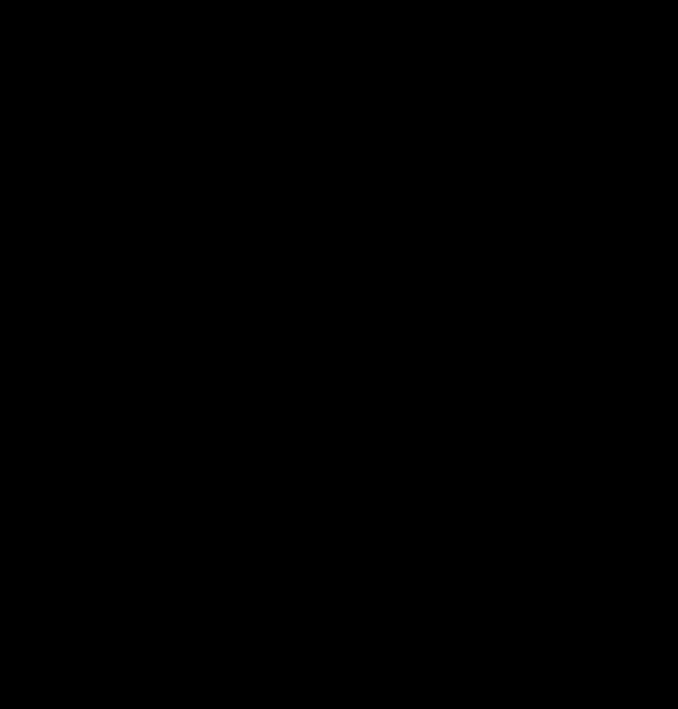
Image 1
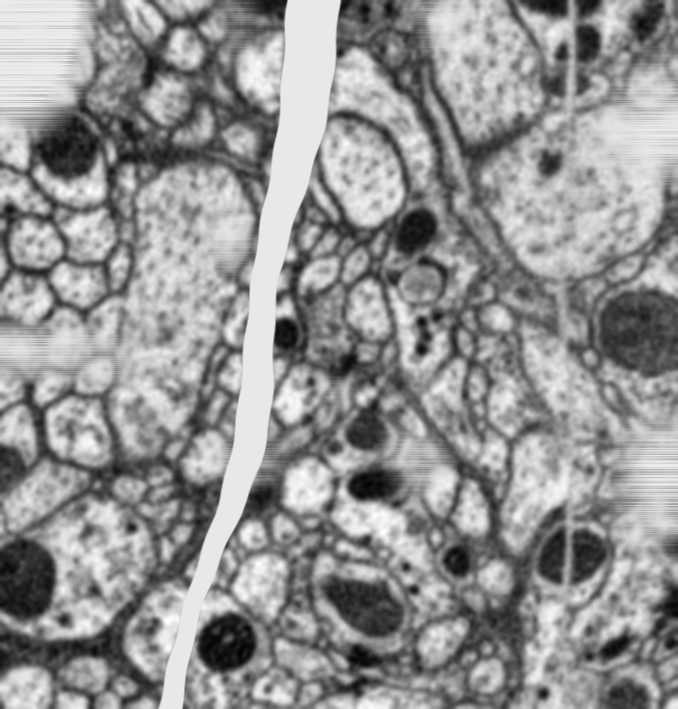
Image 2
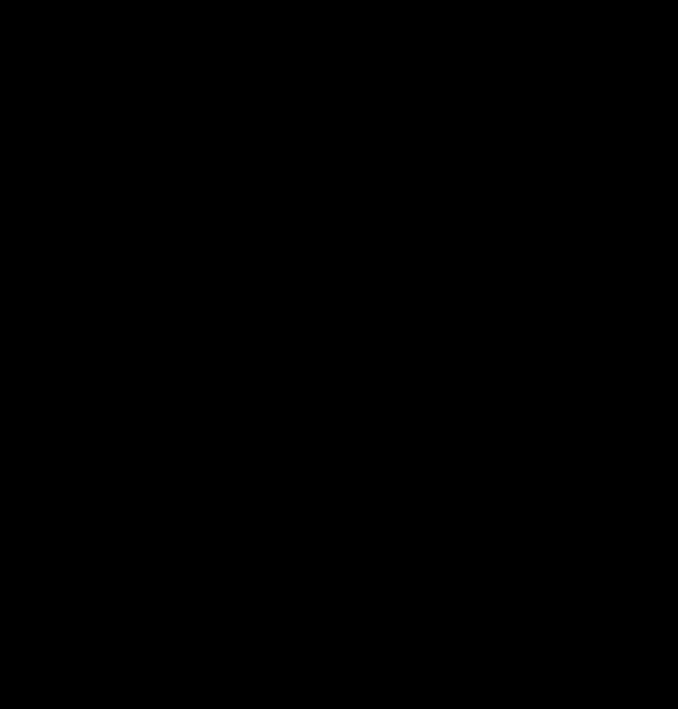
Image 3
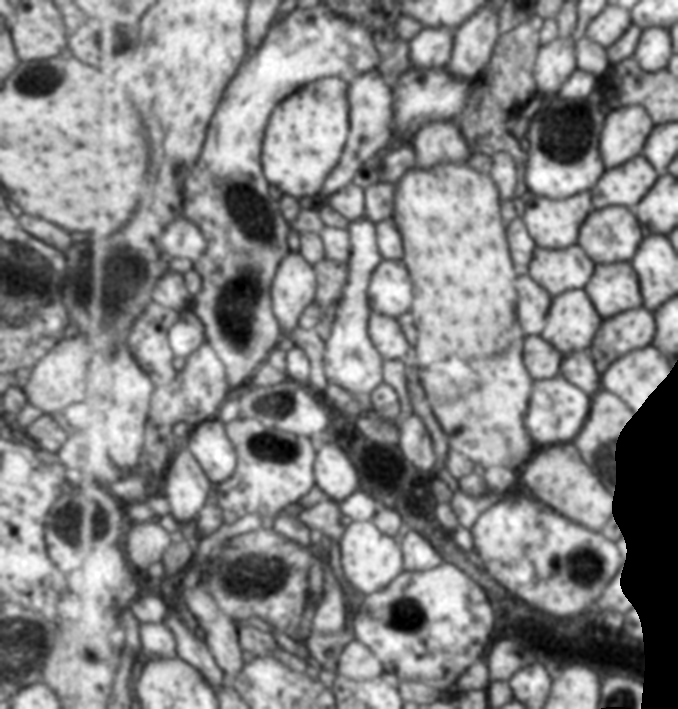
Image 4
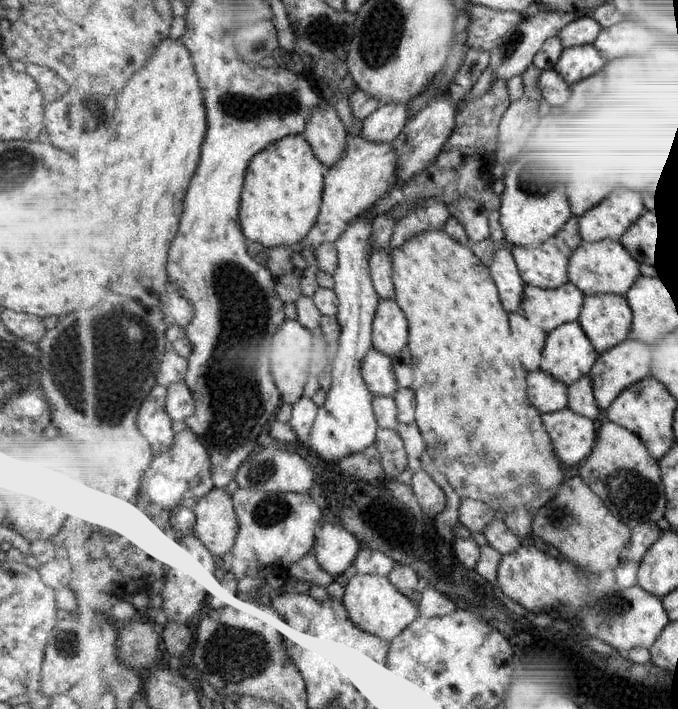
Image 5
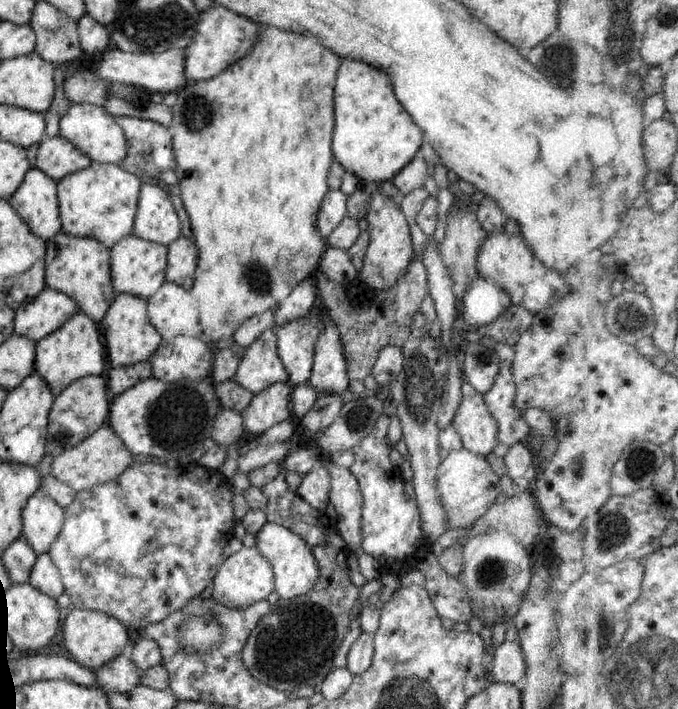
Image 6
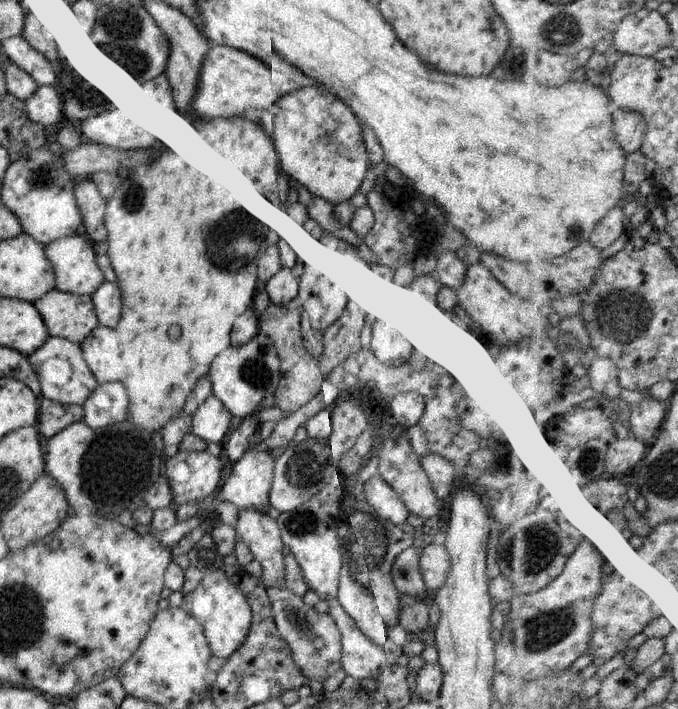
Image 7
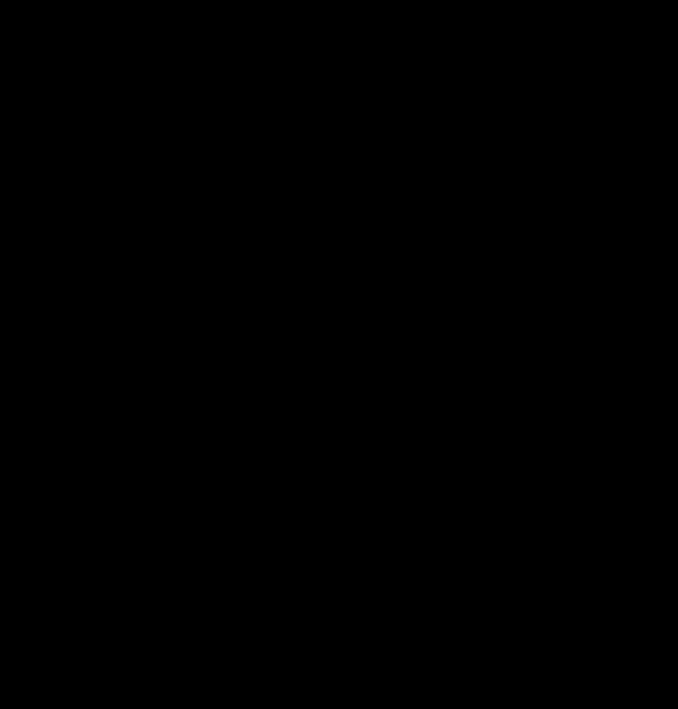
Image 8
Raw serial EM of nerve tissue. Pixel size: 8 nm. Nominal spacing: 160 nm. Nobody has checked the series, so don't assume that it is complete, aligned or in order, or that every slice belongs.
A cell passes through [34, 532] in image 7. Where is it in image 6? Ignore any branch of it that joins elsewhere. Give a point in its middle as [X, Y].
[102, 456]

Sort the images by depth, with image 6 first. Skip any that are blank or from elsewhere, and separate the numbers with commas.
6, 7, 2, 4, 5

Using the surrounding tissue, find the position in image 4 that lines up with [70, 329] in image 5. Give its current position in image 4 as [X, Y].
[84, 245]

